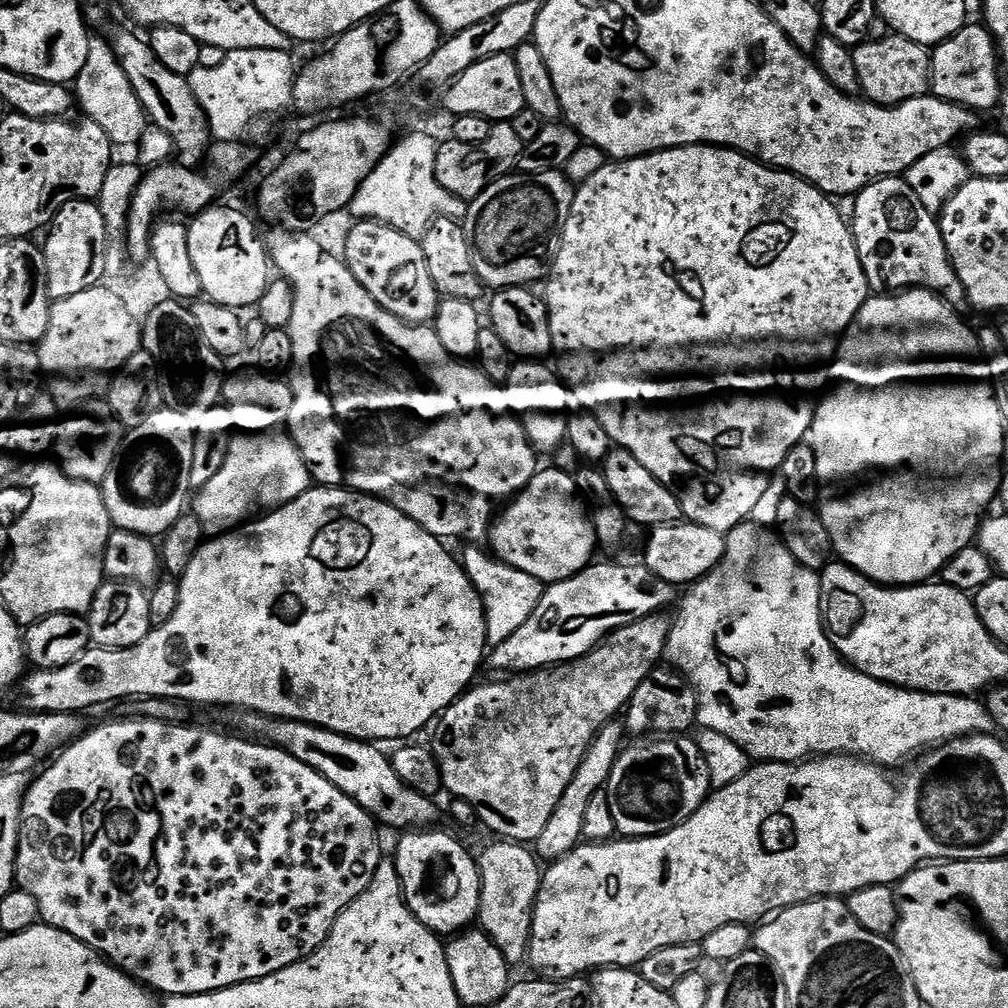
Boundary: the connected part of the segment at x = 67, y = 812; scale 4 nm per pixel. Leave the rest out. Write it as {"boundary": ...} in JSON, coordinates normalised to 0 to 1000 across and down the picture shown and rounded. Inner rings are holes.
{"boundary":[[[134,713],[121,714],[117,718],[103,718],[100,722],[93,723],[92,726],[90,724],[86,725],[83,729],[66,739],[43,763],[45,766],[37,774],[33,773],[29,777],[28,786],[24,789],[24,799],[20,805],[20,842],[16,852],[16,875],[19,884],[30,887],[34,891],[34,895],[38,895],[41,914],[52,921],[57,921],[73,931],[77,931],[92,944],[98,944],[107,955],[115,957],[120,964],[142,976],[144,980],[152,985],[158,986],[160,984],[160,989],[163,990],[208,986],[212,982],[236,978],[240,974],[252,974],[253,972],[264,970],[276,962],[284,962],[284,958],[292,958],[296,953],[304,952],[307,948],[311,948],[319,938],[319,935],[323,935],[331,915],[339,908],[341,902],[347,900],[367,879],[367,875],[377,858],[379,846],[377,846],[377,829],[373,826],[375,818],[367,807],[359,804],[359,800],[355,800],[355,796],[351,796],[351,792],[339,788],[339,784],[335,784],[335,780],[331,780],[319,768],[315,768],[308,760],[296,756],[296,752],[292,752],[287,746],[281,746],[278,742],[271,742],[261,736],[251,736],[246,732],[235,732],[230,728],[220,730],[216,726],[204,726],[200,722],[182,722],[182,717],[179,716]]]}

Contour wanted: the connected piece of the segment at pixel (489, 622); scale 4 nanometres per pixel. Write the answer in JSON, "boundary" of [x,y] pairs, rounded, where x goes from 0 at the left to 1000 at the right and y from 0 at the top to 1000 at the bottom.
{"boundary":[[[464,542],[458,551],[460,567],[464,576],[472,582],[472,586],[480,593],[480,612],[484,626],[485,640],[491,641],[502,637],[510,625],[522,621],[522,613],[530,609],[534,597],[540,592],[542,582],[534,573],[526,569],[518,569],[518,565],[510,565],[510,562],[497,560],[489,554],[479,543]]]}

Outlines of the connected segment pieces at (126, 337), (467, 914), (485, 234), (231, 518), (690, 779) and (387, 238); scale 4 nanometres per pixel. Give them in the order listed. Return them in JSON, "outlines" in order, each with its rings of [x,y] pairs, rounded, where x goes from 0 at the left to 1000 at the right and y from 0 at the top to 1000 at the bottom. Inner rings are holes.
{"outlines":[[[[98,282],[81,288],[72,295],[55,298],[51,304],[46,331],[38,342],[40,366],[48,371],[48,391],[57,408],[70,408],[77,399],[102,392],[108,383],[109,372],[123,361],[142,342],[142,324],[125,307],[118,289]]],[[[405,823],[393,837],[393,862],[397,872],[397,881],[405,902],[423,919],[438,931],[447,931],[473,916],[476,908],[476,859],[471,848],[467,849],[444,825],[434,823]]],[[[559,170],[543,171],[522,175],[509,173],[490,181],[474,196],[470,196],[458,215],[460,230],[468,249],[470,268],[474,276],[485,287],[515,286],[531,283],[531,278],[539,279],[546,269],[546,259],[560,227],[562,216],[567,207],[568,184]]],[[[285,430],[236,431],[227,439],[224,457],[221,458],[219,466],[208,474],[208,478],[204,478],[204,482],[193,489],[188,504],[190,510],[196,514],[203,531],[208,534],[216,534],[231,527],[233,525],[231,523],[243,514],[256,496],[258,499],[268,502],[267,504],[275,504],[290,496],[295,496],[296,493],[307,487],[311,478],[299,448],[295,446],[294,440]]],[[[671,728],[666,732],[635,732],[627,737],[616,745],[609,756],[609,764],[601,779],[605,808],[609,808],[609,819],[616,830],[656,829],[659,825],[681,815],[698,799],[698,795],[707,785],[704,764],[700,764],[700,752],[696,752],[689,733],[682,729]]],[[[358,218],[350,223],[341,238],[339,257],[344,262],[347,272],[351,272],[353,279],[367,292],[367,296],[371,296],[375,304],[379,304],[404,321],[421,323],[432,318],[435,291],[427,276],[427,268],[423,268],[423,256],[416,237],[399,232],[387,224],[375,221],[374,218]]]]}

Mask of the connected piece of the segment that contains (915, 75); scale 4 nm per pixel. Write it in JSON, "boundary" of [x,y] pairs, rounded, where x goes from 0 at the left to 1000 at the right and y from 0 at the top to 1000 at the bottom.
{"boundary":[[[882,34],[875,41],[860,41],[846,51],[845,57],[847,66],[851,68],[853,90],[864,102],[874,105],[894,103],[922,90],[925,78],[922,49],[916,44],[903,42],[898,36]]]}

